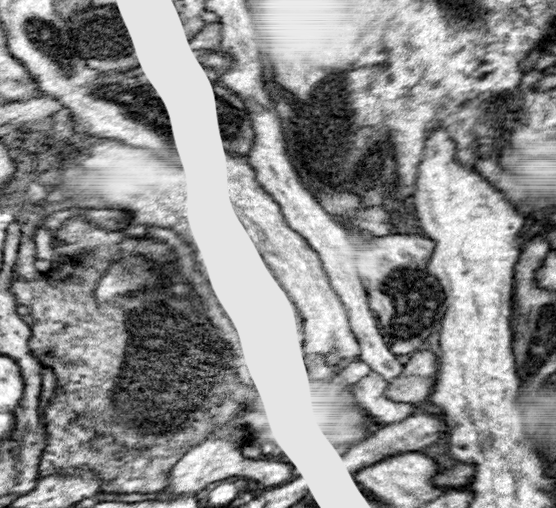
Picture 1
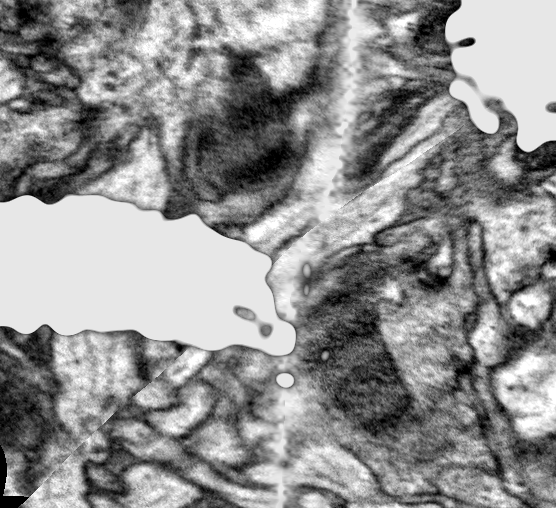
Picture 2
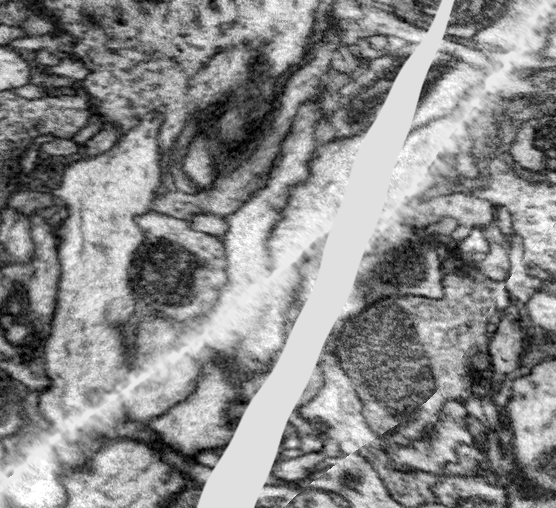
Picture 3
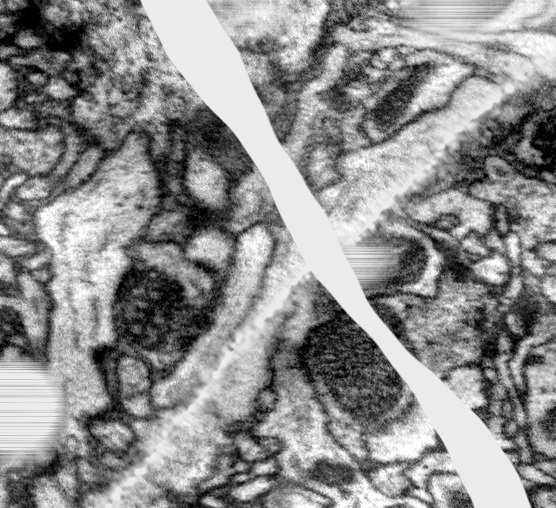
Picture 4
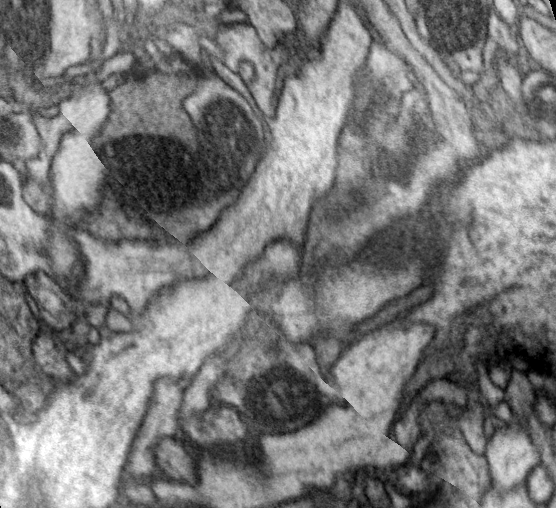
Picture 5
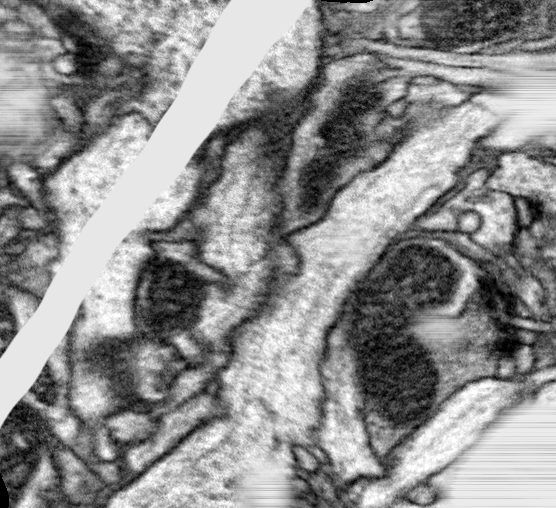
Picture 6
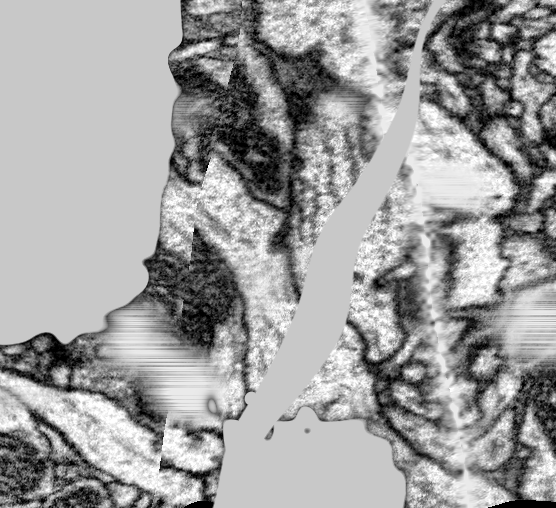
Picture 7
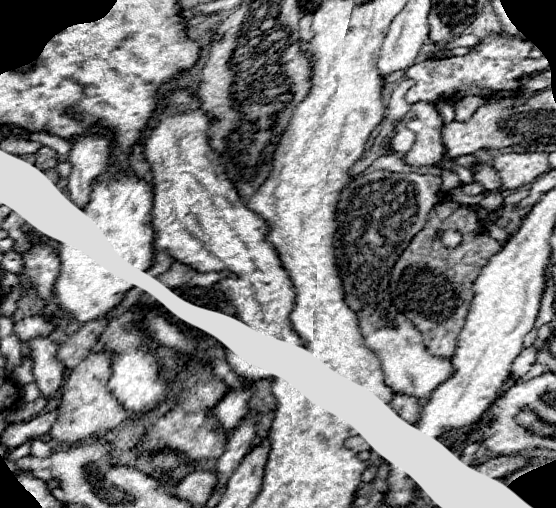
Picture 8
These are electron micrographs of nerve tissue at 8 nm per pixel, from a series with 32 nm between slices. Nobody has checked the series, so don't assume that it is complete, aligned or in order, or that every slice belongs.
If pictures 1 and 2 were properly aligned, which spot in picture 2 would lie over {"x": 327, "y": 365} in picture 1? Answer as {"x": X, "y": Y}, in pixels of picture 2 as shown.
{"x": 249, "y": 363}

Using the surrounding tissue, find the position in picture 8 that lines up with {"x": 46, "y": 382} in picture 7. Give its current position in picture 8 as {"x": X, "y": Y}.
{"x": 516, "y": 233}

